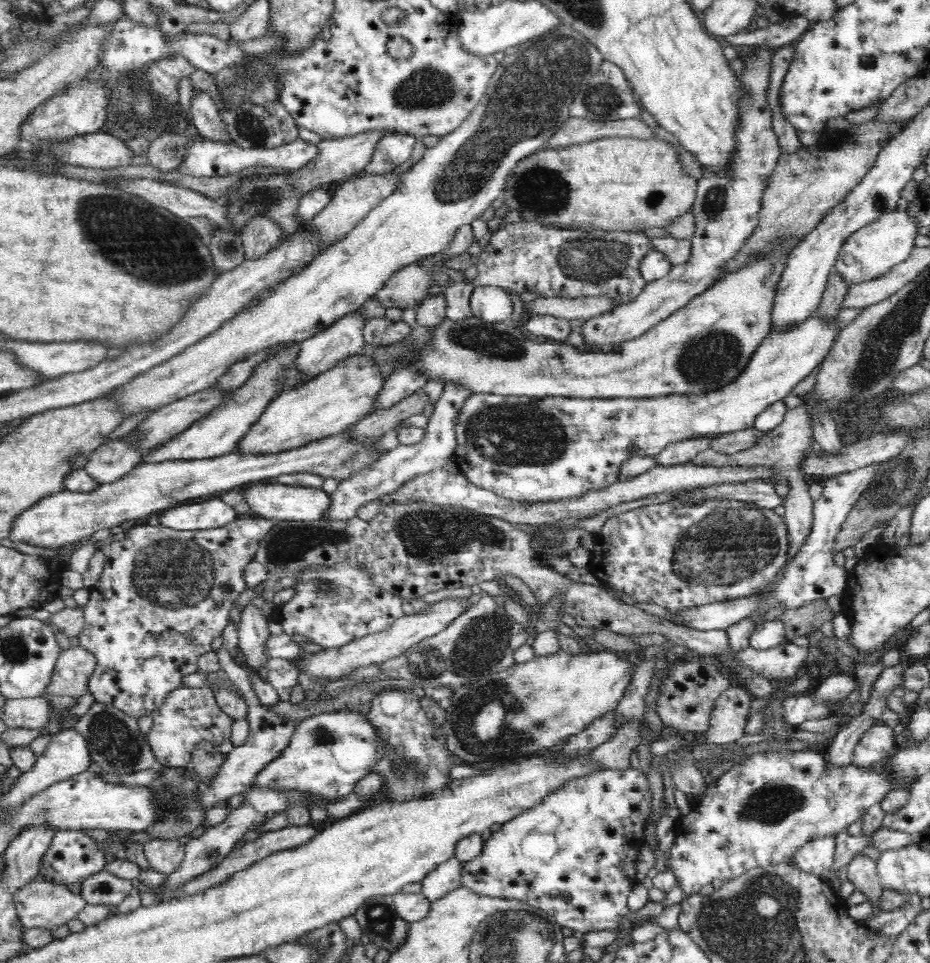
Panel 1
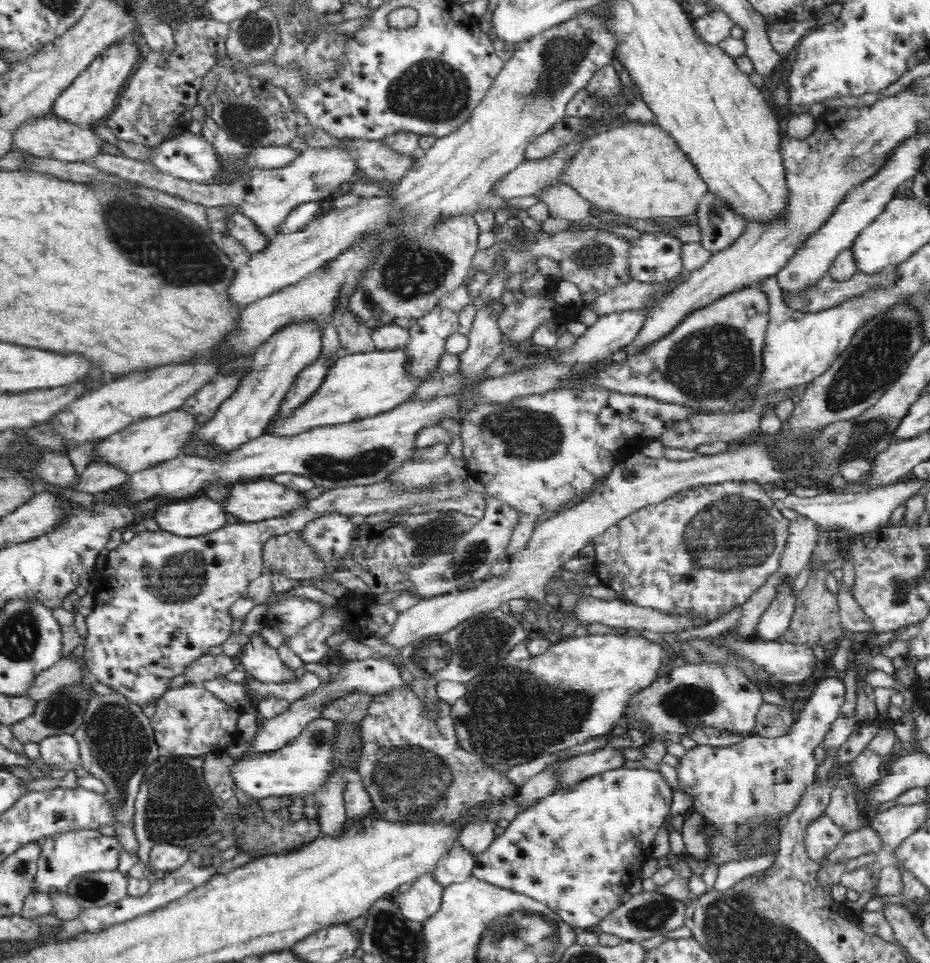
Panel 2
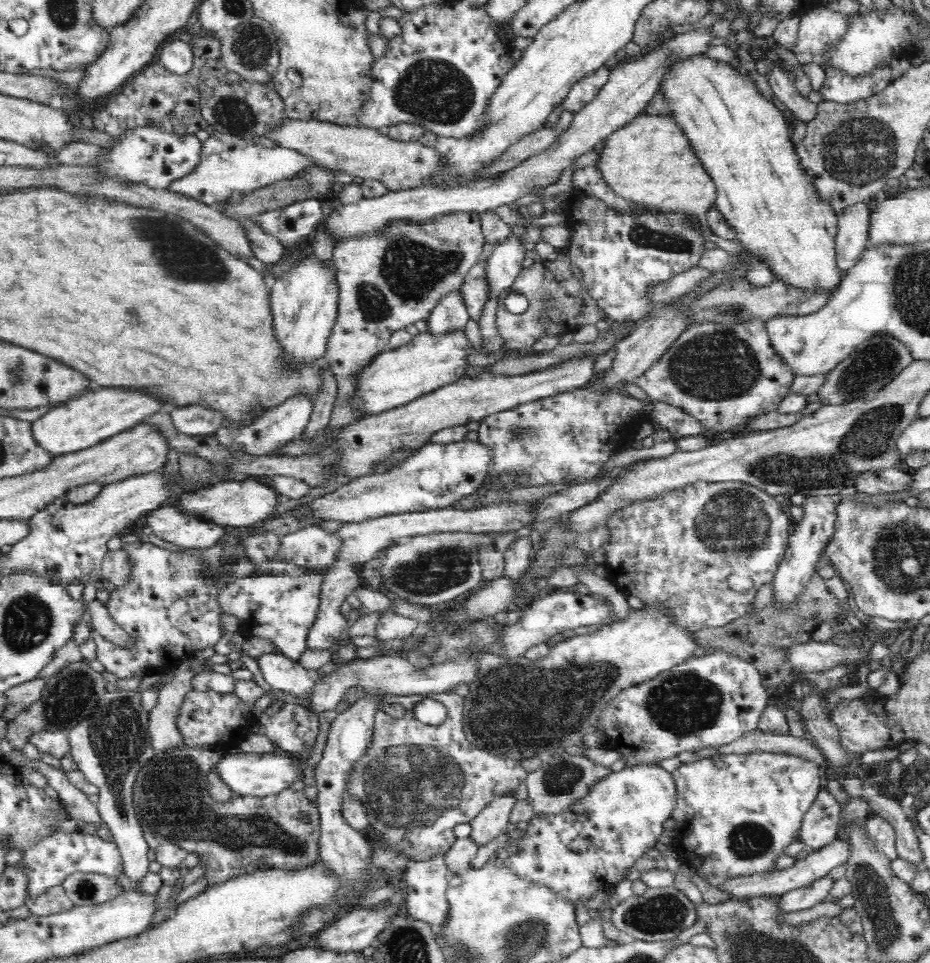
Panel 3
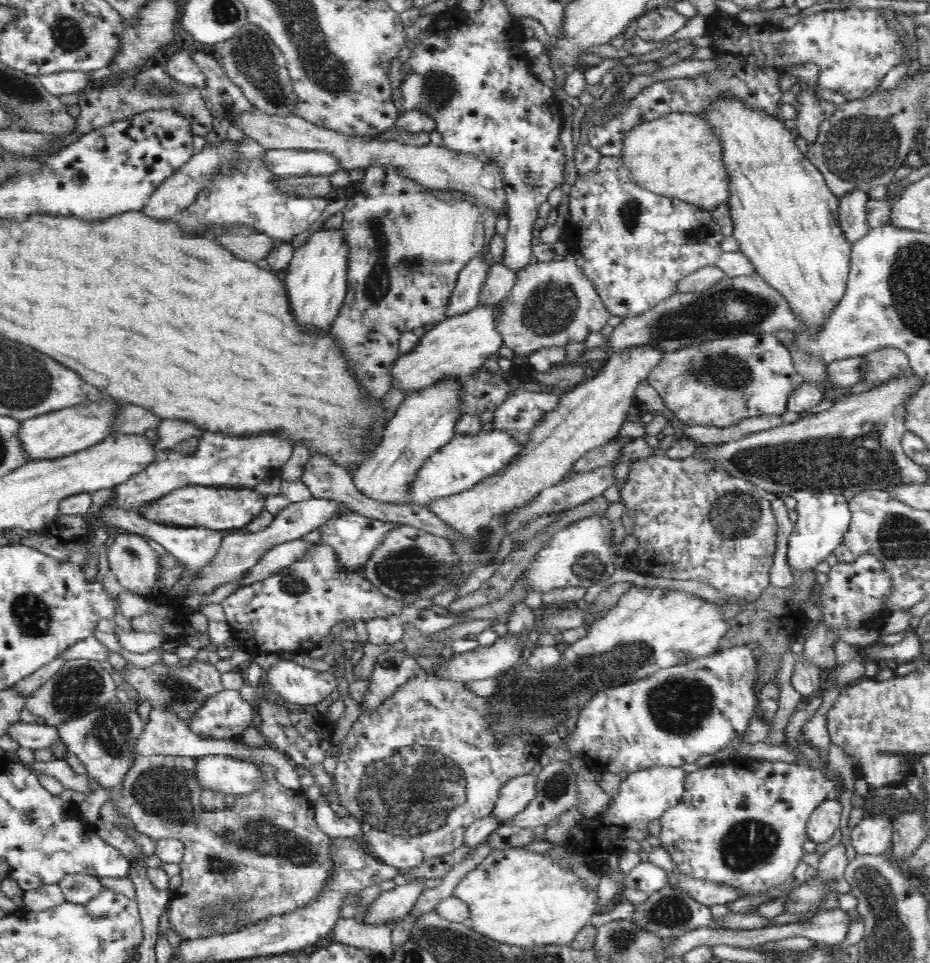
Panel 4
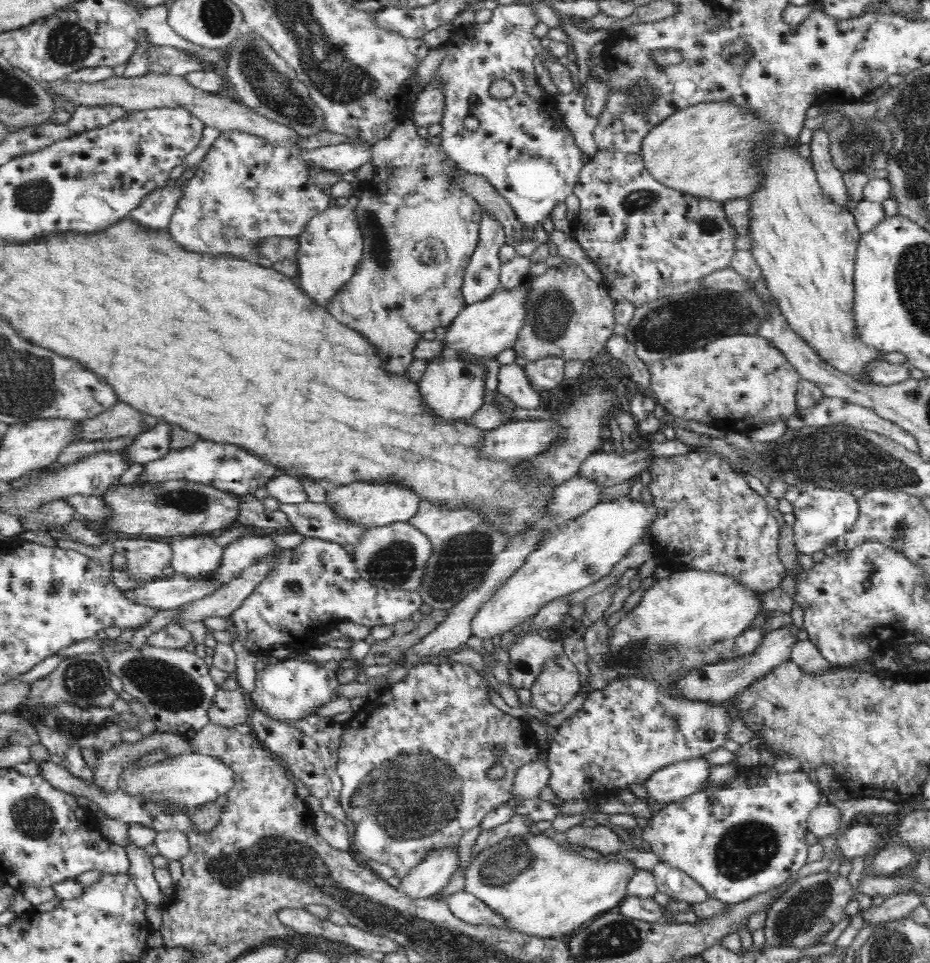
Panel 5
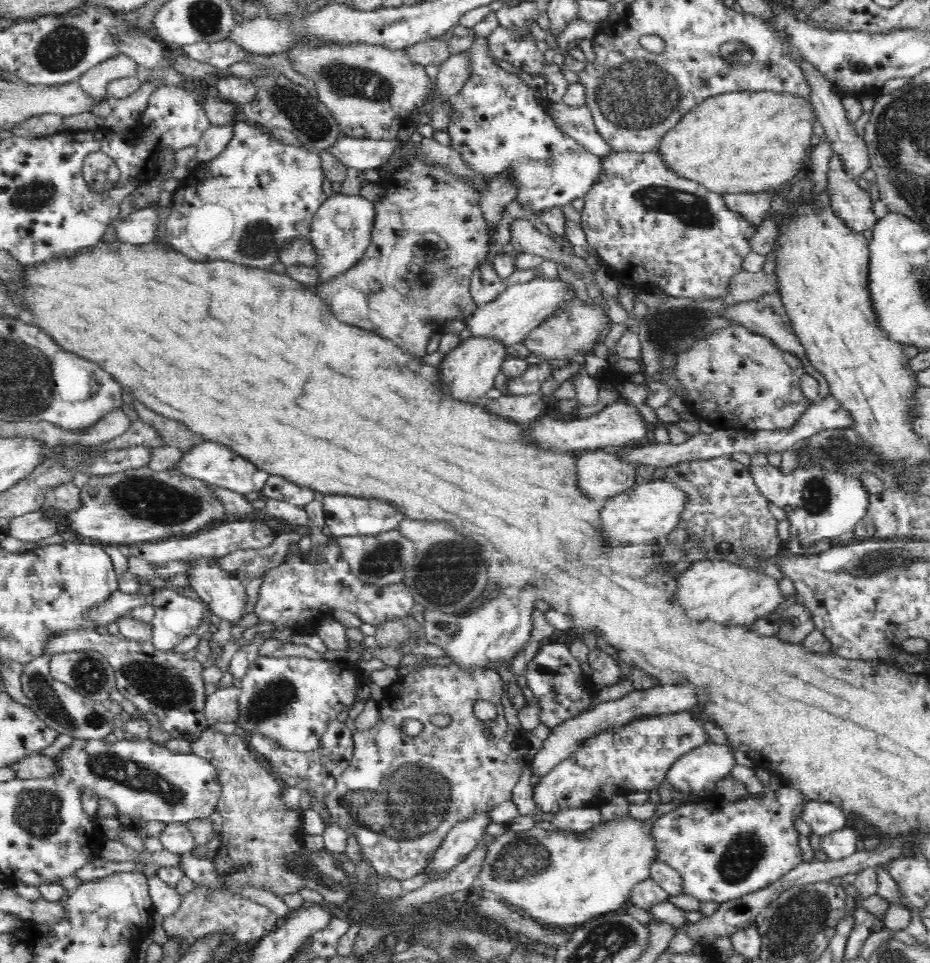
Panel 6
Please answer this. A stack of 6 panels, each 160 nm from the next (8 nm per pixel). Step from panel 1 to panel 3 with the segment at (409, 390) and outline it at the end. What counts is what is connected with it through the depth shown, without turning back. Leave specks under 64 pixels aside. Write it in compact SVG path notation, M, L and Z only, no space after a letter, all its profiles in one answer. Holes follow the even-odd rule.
M462 289L450 292L432 310L428 317L428 332L433 334L448 334L454 330L462 330L470 320L469 311Z

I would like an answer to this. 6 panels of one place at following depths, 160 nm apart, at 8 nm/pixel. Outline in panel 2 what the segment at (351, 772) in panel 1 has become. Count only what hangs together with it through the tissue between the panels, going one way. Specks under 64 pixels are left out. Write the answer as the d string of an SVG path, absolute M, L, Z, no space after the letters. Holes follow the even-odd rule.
M318 718L291 740L286 746L263 753L252 753L235 760L230 767L231 778L239 792L246 792L250 798L286 797L308 794L310 797L326 784L333 761L331 744L335 735L333 720Z

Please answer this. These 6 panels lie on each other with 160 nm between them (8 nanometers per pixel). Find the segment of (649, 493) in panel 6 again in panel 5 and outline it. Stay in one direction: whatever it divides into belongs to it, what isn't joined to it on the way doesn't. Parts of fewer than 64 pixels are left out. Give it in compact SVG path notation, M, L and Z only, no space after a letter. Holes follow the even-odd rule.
M628 495L599 502L578 516L570 530L527 556L526 562L494 594L492 600L482 604L472 619L471 635L482 641L500 638L516 630L526 620L531 620L544 604L608 576L614 564L620 562L634 546L644 542L644 534L650 532L660 517L661 510L654 503L646 504L644 500Z

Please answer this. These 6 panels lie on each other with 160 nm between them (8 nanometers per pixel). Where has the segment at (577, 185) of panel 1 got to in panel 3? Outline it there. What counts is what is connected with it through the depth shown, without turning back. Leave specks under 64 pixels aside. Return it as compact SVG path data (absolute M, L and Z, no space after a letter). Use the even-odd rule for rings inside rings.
M641 113L632 122L614 131L605 140L606 150L598 157L598 165L604 173L604 179L610 183L618 195L632 203L644 203L663 211L678 211L684 214L704 216L716 204L718 189L711 174L698 157L696 149L690 143L686 131L678 125L672 115L652 116Z

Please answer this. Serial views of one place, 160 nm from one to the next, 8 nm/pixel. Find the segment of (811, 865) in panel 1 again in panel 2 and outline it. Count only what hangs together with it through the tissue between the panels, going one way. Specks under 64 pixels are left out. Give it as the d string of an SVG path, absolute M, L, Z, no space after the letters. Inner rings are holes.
M825 813L808 824L805 832L805 846L808 855L820 864L836 848L844 834Z

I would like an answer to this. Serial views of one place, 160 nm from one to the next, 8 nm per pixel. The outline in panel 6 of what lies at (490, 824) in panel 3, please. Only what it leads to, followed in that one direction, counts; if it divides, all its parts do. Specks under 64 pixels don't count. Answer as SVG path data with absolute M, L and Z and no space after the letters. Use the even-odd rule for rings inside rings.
M656 686L649 689L634 689L618 700L602 702L575 717L570 717L561 722L556 728L551 729L548 738L543 742L543 747L535 754L530 762L532 775L542 777L549 774L560 762L574 756L578 750L582 750L588 740L594 736L600 736L608 730L628 726L634 720L642 720L644 716L660 716L660 714L676 714L692 709L696 704L696 698L690 694L690 690L680 686Z

